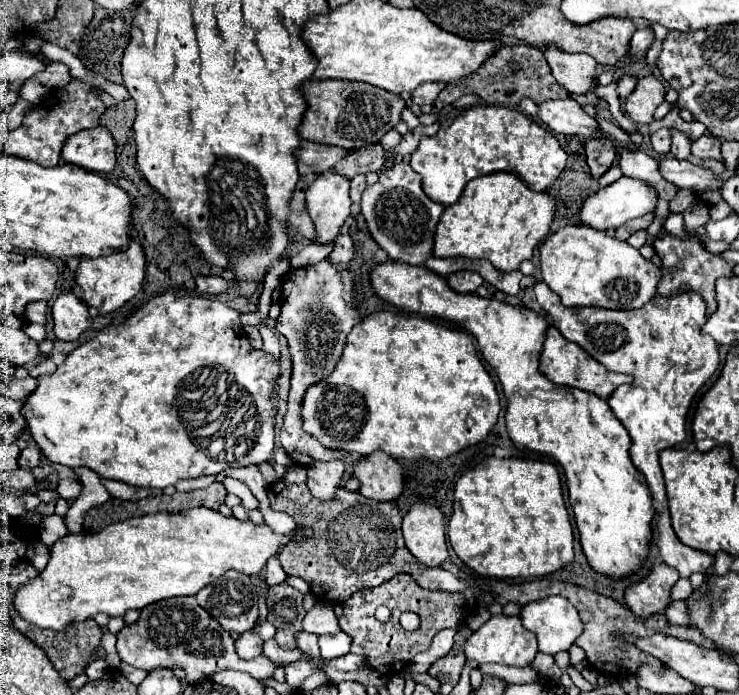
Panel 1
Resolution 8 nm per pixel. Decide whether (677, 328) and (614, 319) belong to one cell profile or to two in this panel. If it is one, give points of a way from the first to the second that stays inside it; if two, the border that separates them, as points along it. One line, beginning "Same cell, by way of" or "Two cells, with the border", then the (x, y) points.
Same cell, by way of (676, 320)

